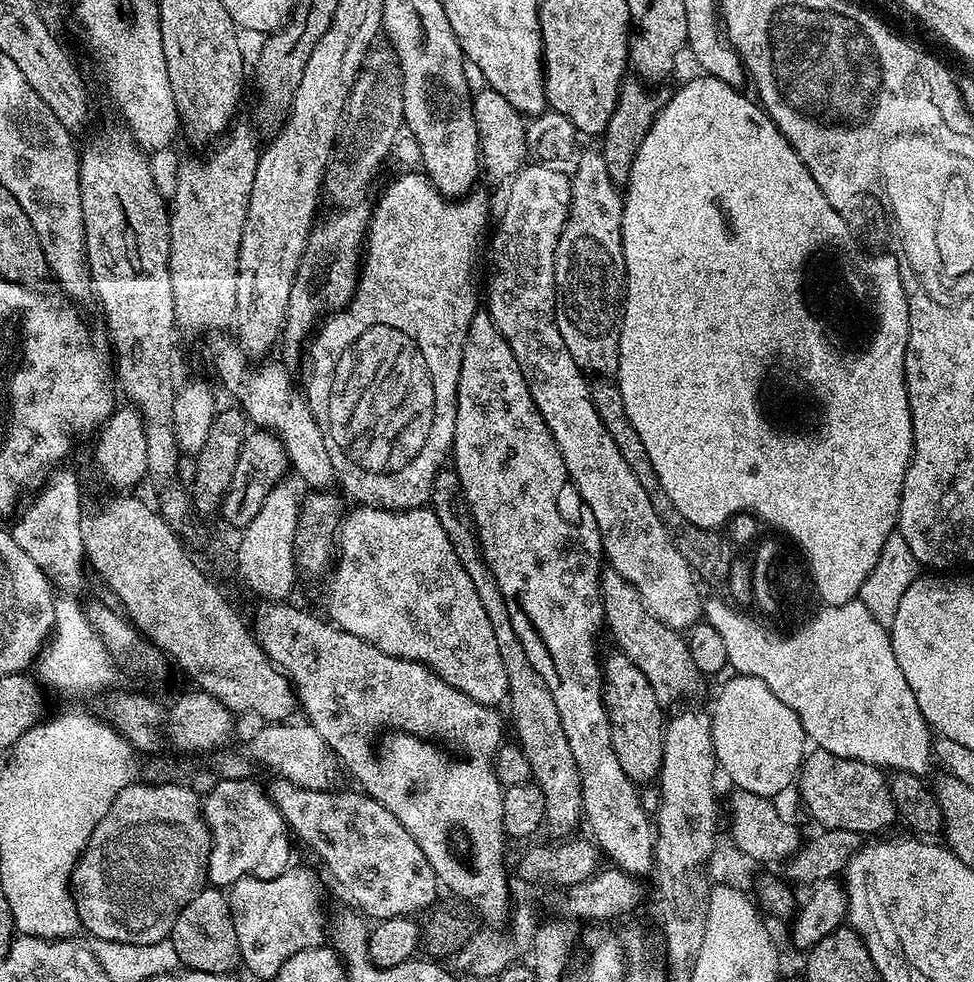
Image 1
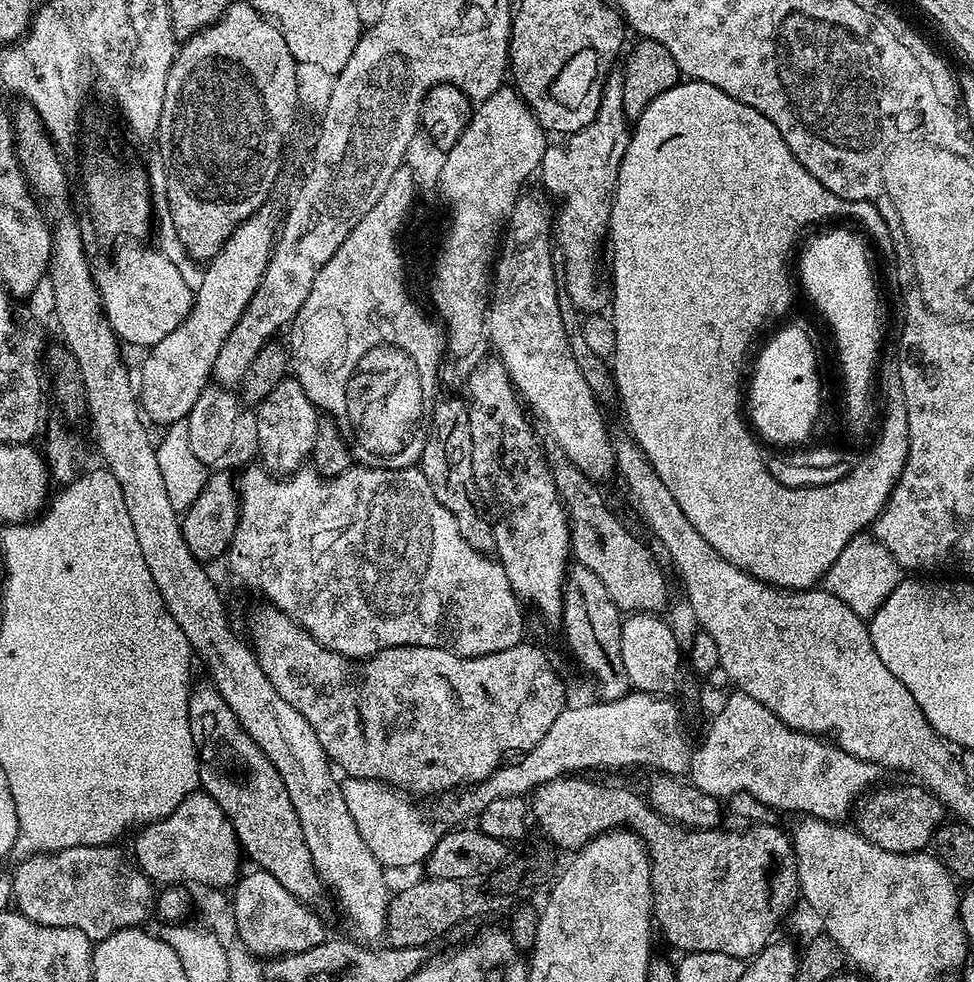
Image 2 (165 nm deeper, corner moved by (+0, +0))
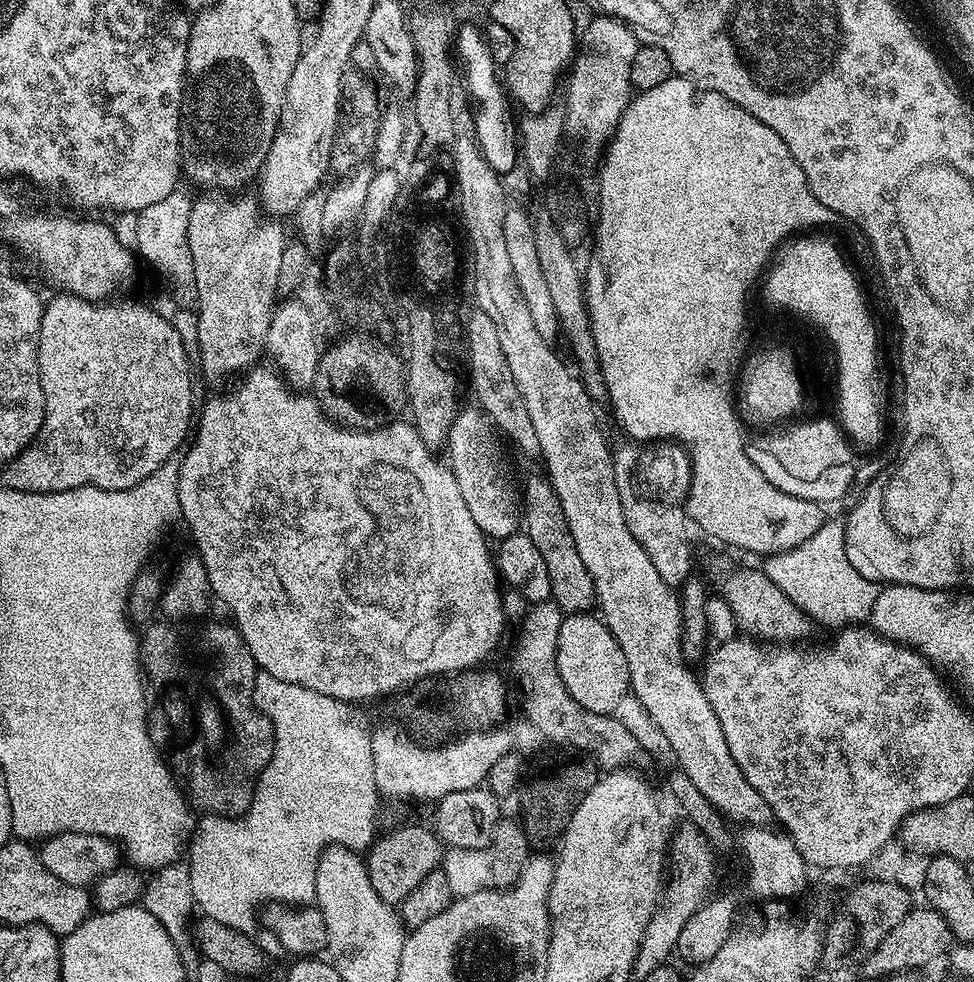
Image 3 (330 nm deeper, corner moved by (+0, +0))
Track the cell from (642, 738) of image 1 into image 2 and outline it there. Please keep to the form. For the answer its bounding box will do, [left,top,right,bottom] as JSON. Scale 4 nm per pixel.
[562,563,630,700]

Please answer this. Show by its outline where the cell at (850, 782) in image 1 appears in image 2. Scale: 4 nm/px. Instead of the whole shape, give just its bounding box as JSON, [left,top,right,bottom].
[855,783,946,852]

